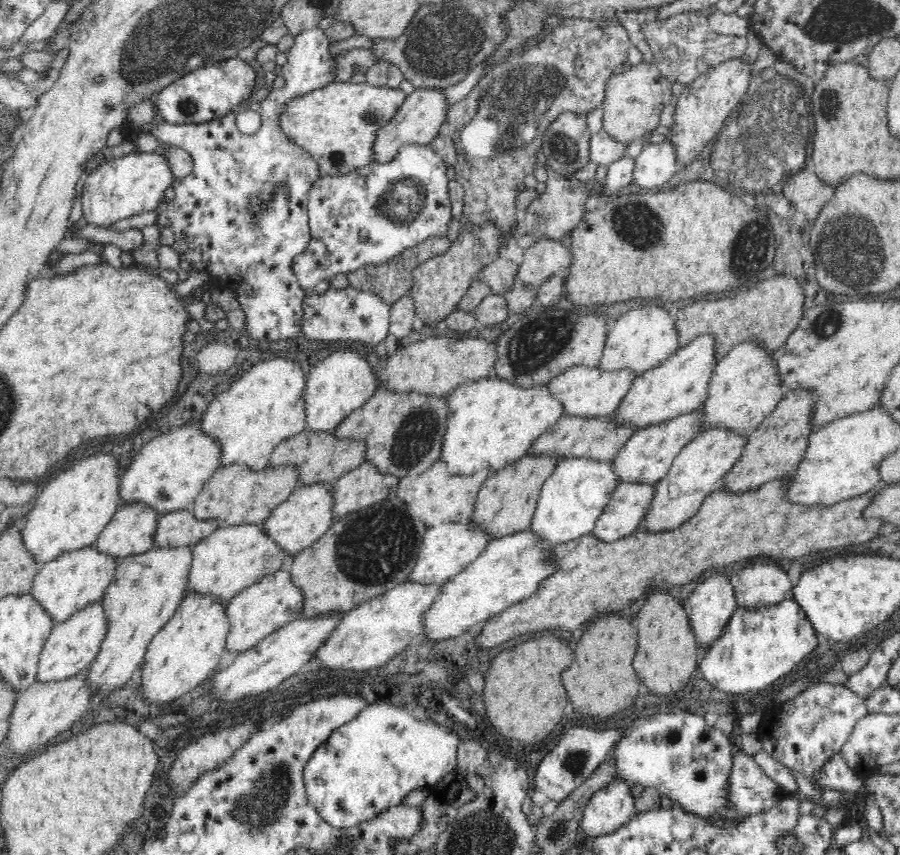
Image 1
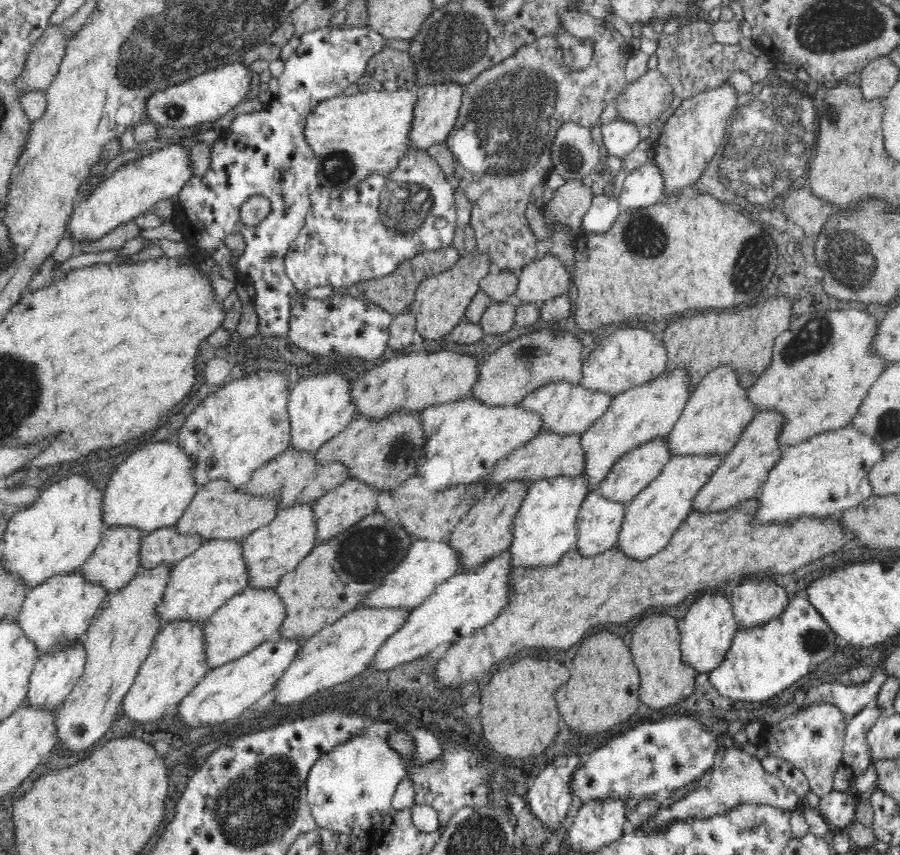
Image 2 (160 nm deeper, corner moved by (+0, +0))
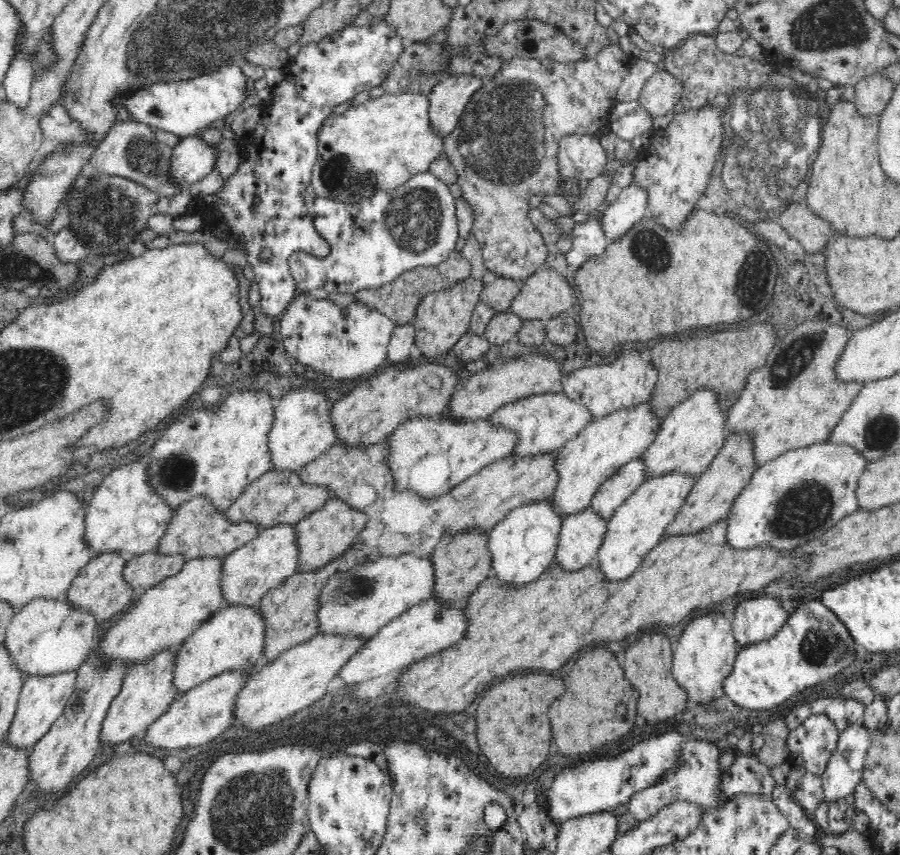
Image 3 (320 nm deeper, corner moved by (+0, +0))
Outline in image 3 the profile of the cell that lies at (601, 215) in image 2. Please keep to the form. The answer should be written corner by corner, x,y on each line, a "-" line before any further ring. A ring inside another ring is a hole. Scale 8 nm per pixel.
599,216
582,220
574,227
572,249
567,252
566,260
575,269
589,256
601,253
610,241

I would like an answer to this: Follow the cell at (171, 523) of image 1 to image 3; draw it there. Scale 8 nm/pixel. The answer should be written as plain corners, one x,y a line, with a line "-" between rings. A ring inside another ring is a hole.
158,548
128,557
125,577
135,594
154,587
167,577
178,574
187,561
184,553
162,553

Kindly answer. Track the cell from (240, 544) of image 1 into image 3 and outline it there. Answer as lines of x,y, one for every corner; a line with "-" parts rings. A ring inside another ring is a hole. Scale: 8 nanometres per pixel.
222,555
199,556
188,559
178,574
167,577
158,582
154,587
139,593
136,603
129,608
124,616
118,620
118,624
109,632
106,632
105,640
101,643
102,656
122,657
136,664
145,659
154,651
159,651
170,645
180,645
191,634
194,634
216,611
226,607
226,595
223,586
223,573
225,568
225,557

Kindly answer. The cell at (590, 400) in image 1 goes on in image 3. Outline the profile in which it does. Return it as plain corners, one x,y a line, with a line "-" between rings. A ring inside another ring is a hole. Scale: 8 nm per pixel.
564,392
542,393
505,404
488,419
514,430
519,435
520,443
513,453
514,456
536,456
538,453
559,451
586,429
586,425
593,419
593,412
586,405
570,399

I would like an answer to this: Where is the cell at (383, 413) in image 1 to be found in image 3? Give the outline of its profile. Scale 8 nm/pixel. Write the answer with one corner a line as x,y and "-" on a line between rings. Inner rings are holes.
390,436
387,437
386,440
382,440
379,442
376,442
376,444
345,444
345,442
336,442
334,445
331,445
330,448
328,448
328,451
325,451
319,458
316,458
316,460
311,461
309,464
306,464
306,467
304,467
300,472
300,476
302,479
306,481
306,483
310,484
326,484
330,489
333,490
333,492
337,495
338,498
342,498
343,500
346,500
353,508
356,509
364,509
369,505
372,505
375,503
375,501
381,501
384,497
387,497
390,495
395,489
396,489
396,479
394,479
394,470
391,468
391,442
388,440

